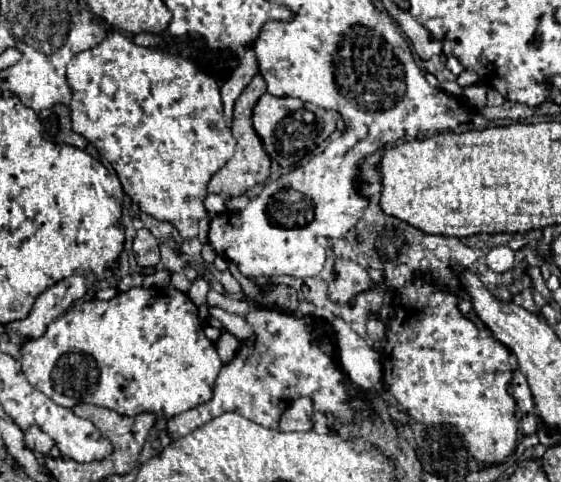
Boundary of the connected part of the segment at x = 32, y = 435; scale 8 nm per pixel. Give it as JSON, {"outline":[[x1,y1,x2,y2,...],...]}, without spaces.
{"outline":[[37,426,23,430,23,434,25,434,25,446,33,452,43,454,43,456,47,456,51,452,51,448,55,446,55,442,45,432,41,432]]}

